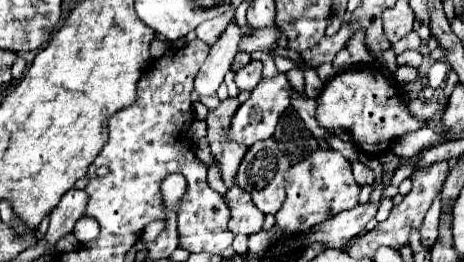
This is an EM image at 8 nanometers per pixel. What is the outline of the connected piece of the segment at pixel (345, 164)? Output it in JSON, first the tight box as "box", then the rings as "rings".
{"box":[275,148,359,234],"rings":[[[317,148],[309,158],[299,164],[293,164],[285,172],[285,190],[287,198],[283,208],[275,214],[277,226],[287,234],[297,234],[301,230],[309,230],[343,210],[351,210],[359,204],[359,184],[353,178],[351,162],[335,152]]]}

